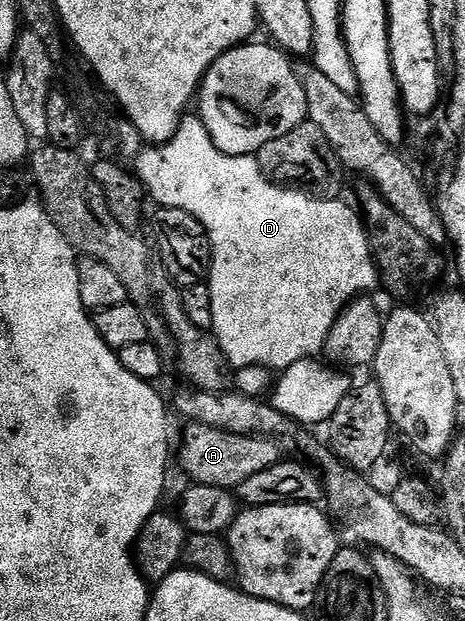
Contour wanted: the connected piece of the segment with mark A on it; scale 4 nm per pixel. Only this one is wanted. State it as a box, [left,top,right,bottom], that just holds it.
[181,425,283,491]

